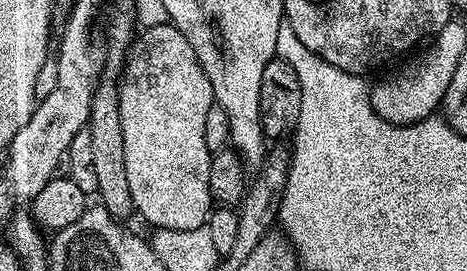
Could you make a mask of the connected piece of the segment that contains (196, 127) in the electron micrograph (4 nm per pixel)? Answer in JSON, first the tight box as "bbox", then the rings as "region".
{"bbox":[119,23,214,231],"region":[[[170,23],[143,30],[125,56],[119,87],[122,151],[126,151],[126,180],[130,182],[133,210],[156,229],[190,231],[207,225],[208,214],[214,208],[210,195],[213,150],[208,149],[208,112],[214,109],[214,98],[210,79],[206,79],[206,71],[202,71],[198,55],[194,55],[194,47],[190,47],[186,35]]]}

